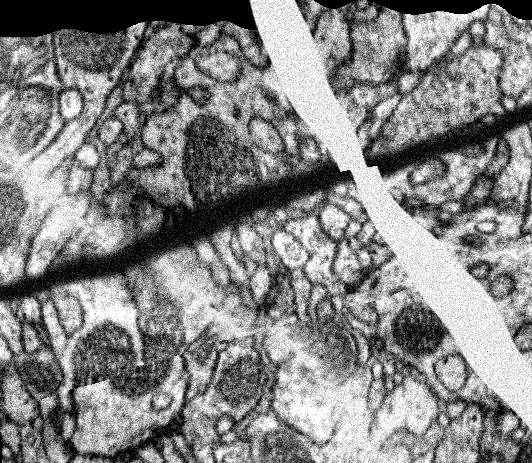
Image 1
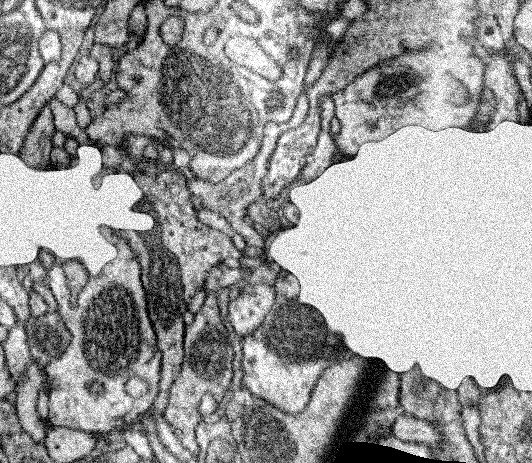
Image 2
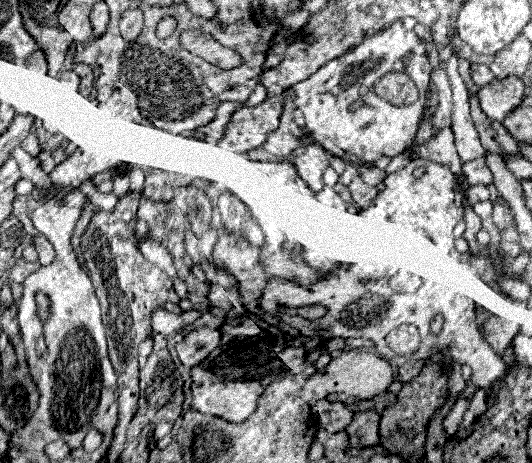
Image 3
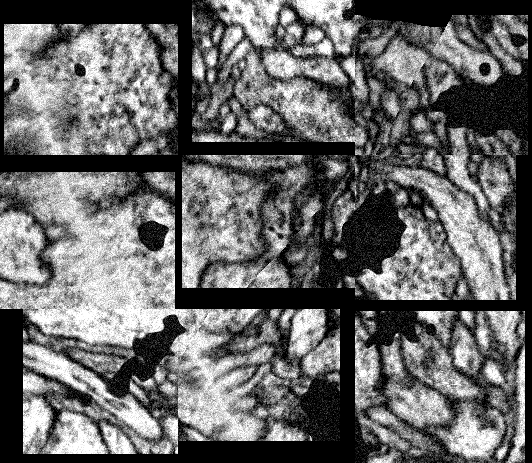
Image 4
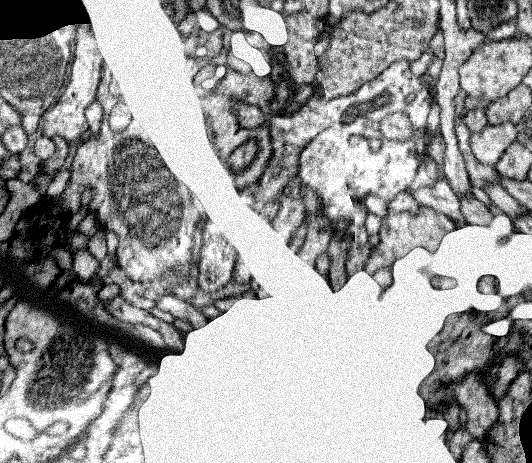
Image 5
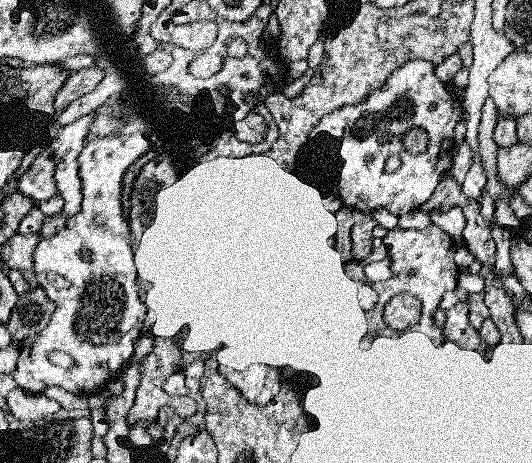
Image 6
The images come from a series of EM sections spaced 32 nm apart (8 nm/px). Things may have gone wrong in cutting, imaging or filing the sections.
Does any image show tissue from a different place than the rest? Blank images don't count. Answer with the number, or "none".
4

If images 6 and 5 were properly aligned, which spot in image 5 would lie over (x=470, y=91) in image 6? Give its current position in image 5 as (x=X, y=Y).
(x=443, y=83)

